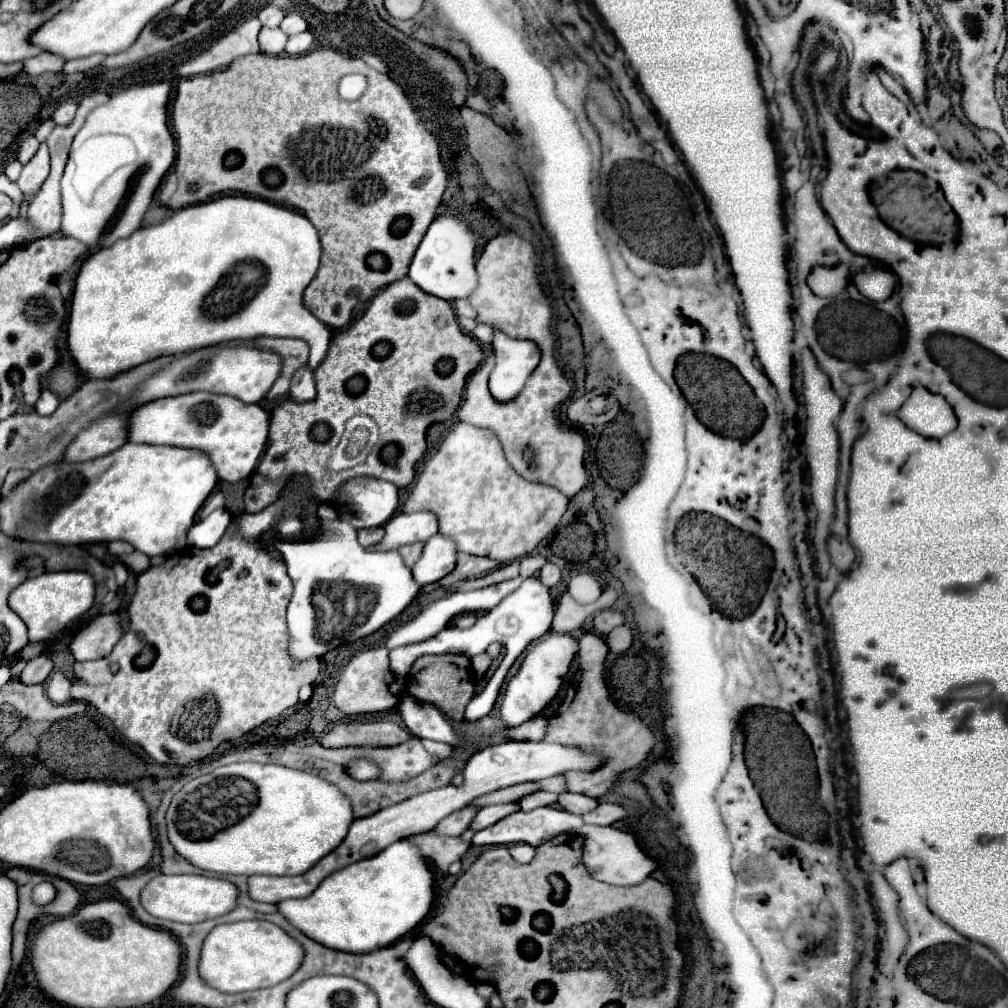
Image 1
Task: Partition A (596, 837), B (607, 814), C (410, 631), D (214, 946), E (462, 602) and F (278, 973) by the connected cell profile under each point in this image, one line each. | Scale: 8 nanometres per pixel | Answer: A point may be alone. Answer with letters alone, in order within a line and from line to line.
A
B
C E
D F

